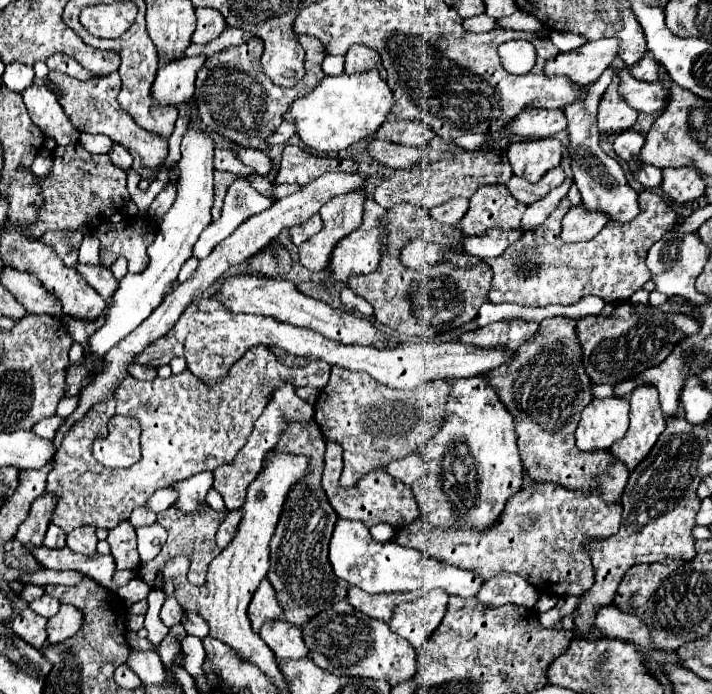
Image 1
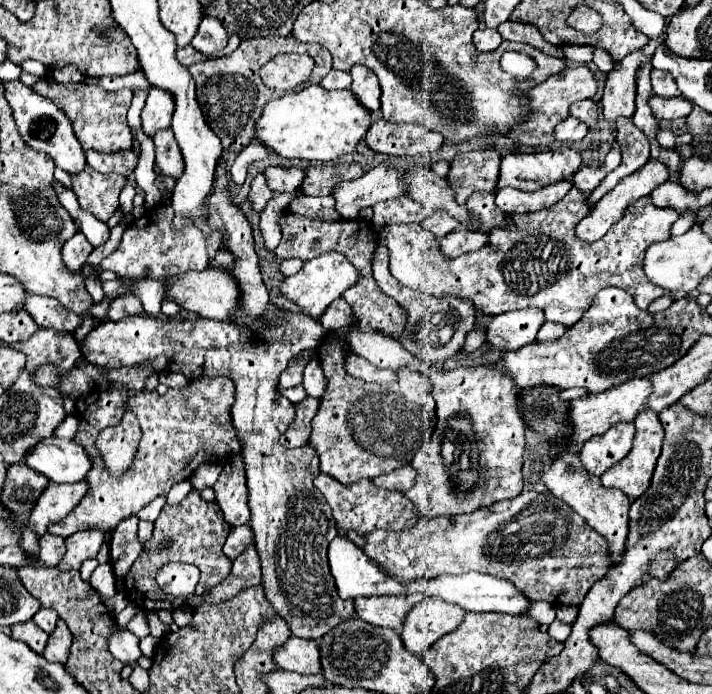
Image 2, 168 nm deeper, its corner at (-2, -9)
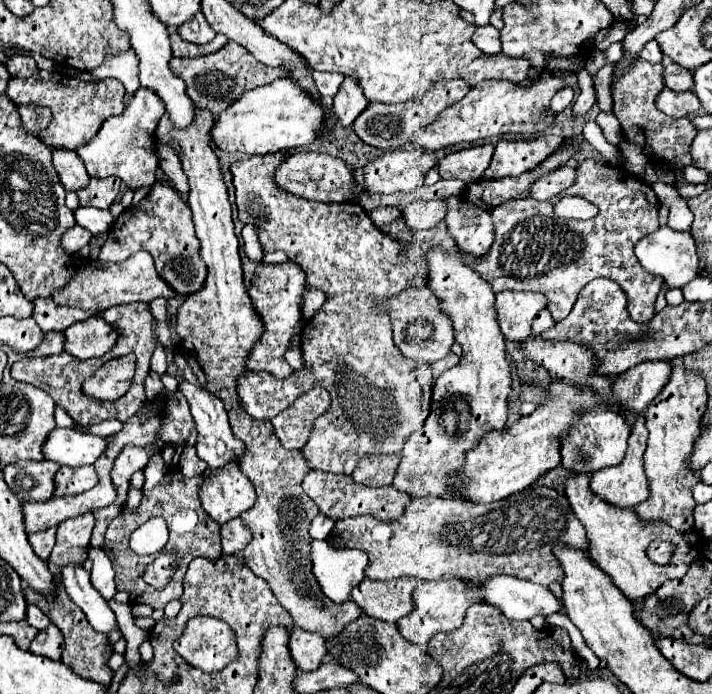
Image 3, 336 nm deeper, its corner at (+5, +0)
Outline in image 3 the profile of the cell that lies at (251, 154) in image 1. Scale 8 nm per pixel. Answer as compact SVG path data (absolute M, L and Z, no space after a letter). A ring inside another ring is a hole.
M293 153L289 155L281 167L275 173L275 181L281 189L301 195L303 199L321 201L321 203L343 203L353 201L353 189L355 189L355 177L353 171L337 157L331 157L327 153Z

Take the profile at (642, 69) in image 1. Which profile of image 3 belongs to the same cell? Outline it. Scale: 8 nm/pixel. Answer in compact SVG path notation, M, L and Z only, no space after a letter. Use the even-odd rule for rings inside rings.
M669 63L665 67L665 83L673 91L689 91L695 81L693 81L693 73L689 73L687 69L681 69L681 65L677 63Z

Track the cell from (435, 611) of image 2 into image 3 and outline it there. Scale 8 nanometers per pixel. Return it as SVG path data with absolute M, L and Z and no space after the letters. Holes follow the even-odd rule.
M449 579L449 581L425 581L413 591L413 611L407 613L399 623L399 633L413 641L415 645L425 647L439 631L455 631L461 627L465 619L465 611L481 603L483 599L471 591L475 581L465 581L465 579Z

